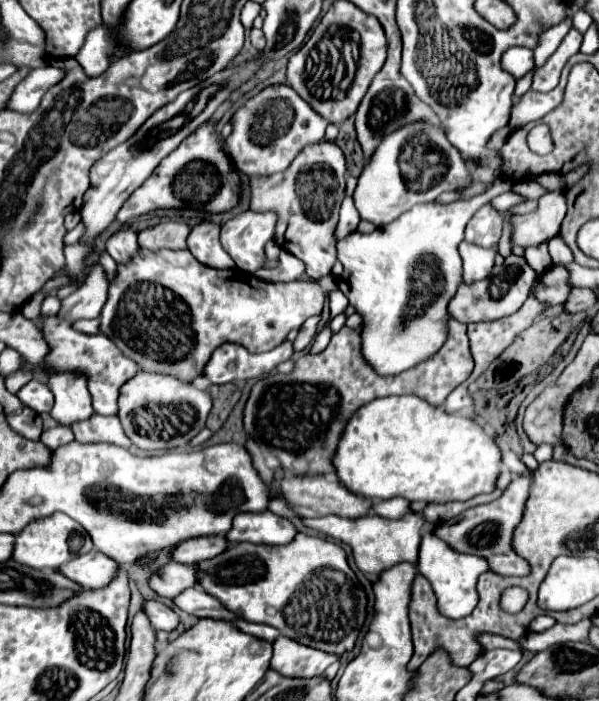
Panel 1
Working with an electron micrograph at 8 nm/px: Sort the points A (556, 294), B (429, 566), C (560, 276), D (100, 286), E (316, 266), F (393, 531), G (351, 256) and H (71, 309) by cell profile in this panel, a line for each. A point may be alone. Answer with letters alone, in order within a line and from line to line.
A C
B
D H
E
F
G

